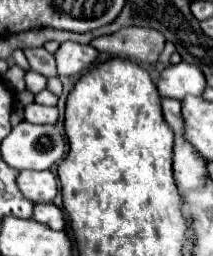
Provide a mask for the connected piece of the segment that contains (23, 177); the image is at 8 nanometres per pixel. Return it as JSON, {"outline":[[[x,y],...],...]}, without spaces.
{"outline":[[[21,170],[17,176],[17,186],[21,194],[35,202],[53,202],[57,196],[57,178],[49,172],[35,172],[35,170]]]}

